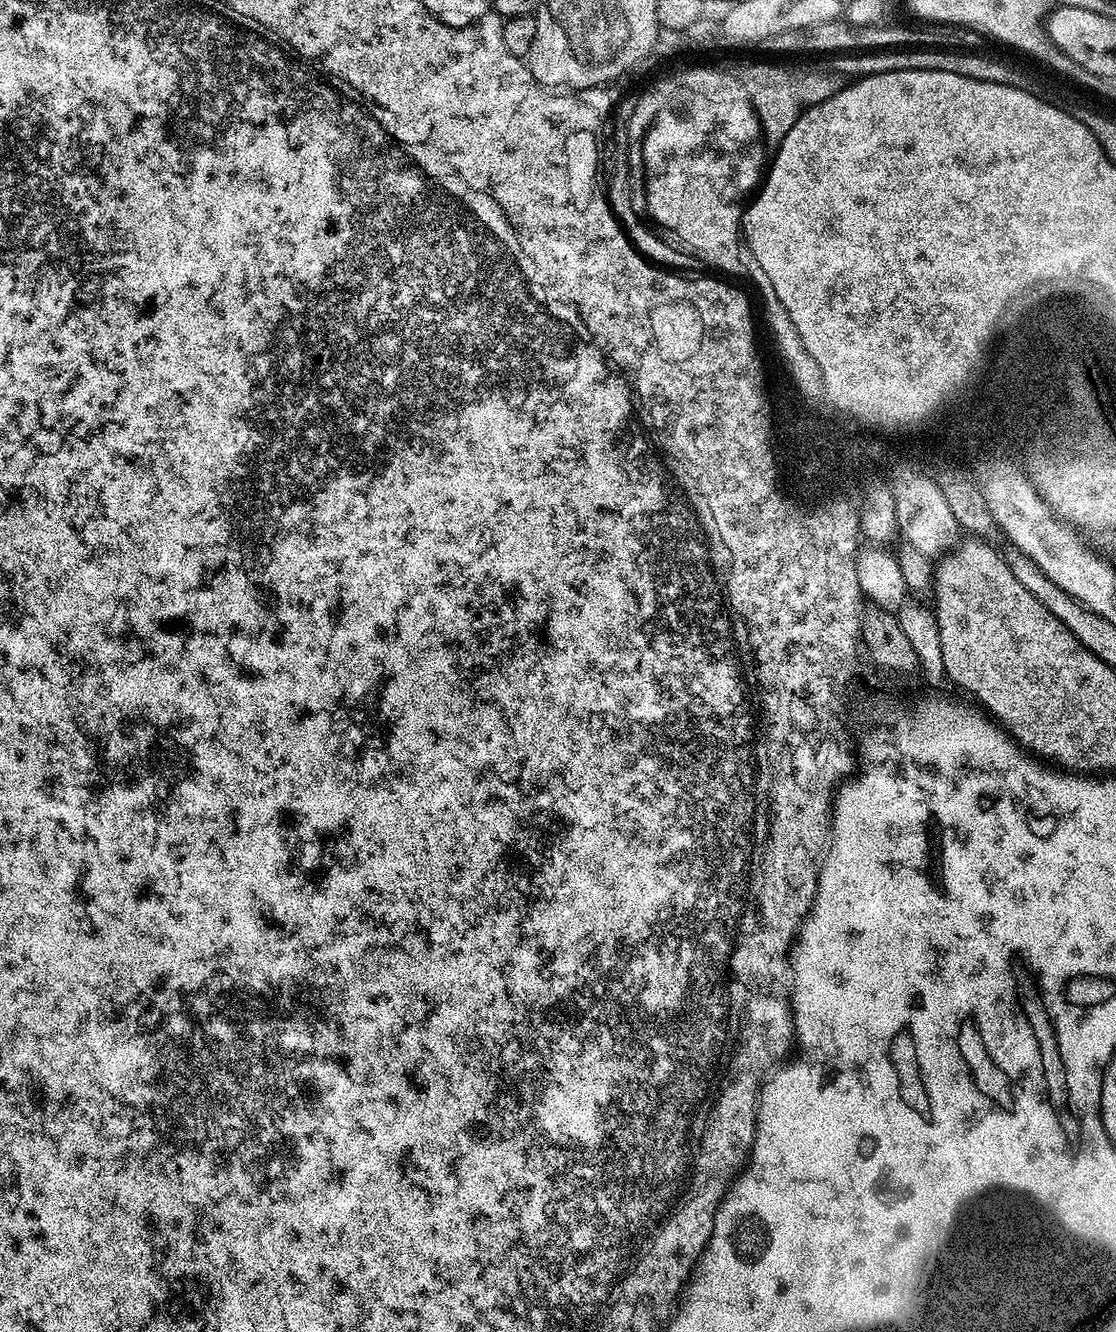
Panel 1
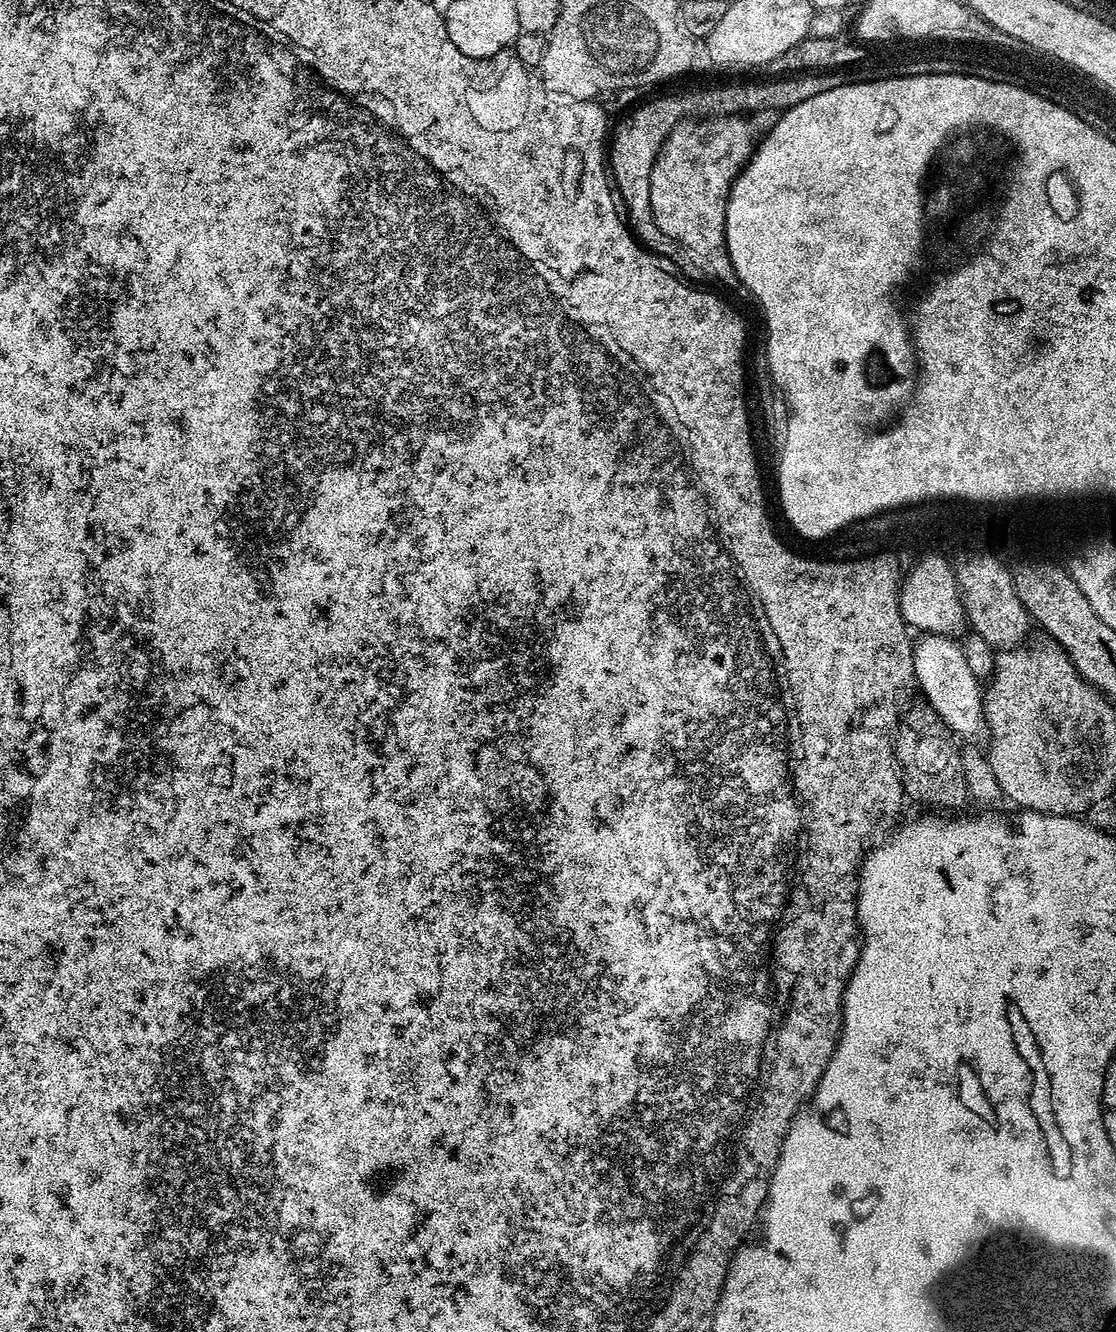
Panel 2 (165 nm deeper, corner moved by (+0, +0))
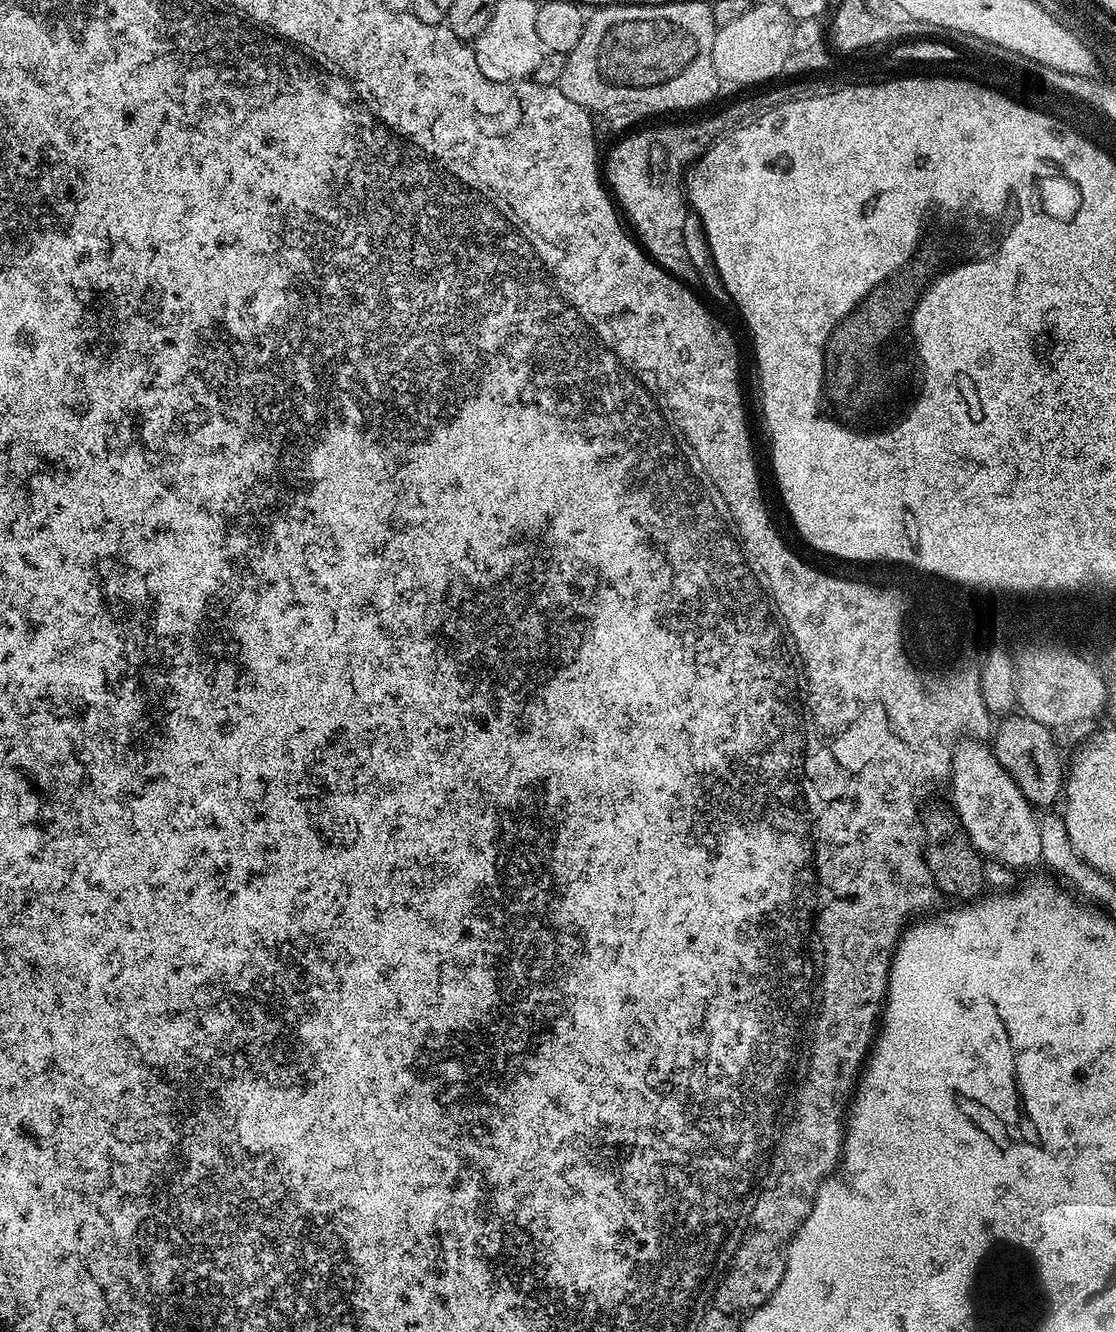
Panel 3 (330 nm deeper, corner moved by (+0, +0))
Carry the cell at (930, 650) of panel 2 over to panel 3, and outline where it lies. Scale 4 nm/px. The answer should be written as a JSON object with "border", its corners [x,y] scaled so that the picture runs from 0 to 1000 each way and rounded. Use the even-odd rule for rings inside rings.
{"border":[[[878,556],[866,556],[854,562],[851,583],[859,619],[875,639],[886,645],[897,644],[901,649],[910,652],[930,649],[934,638],[933,622],[926,604],[895,574],[886,559],[882,560]]]}

